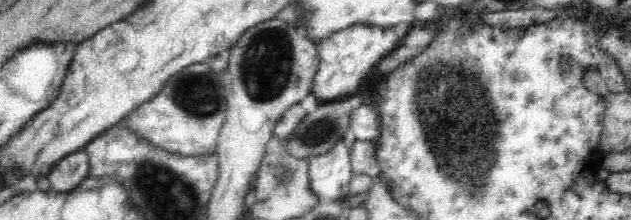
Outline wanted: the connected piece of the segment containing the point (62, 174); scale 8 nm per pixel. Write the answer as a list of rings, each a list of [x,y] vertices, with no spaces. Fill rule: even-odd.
[[[80,150],[64,155],[46,173],[51,189],[56,192],[74,189],[88,175],[88,154]]]

